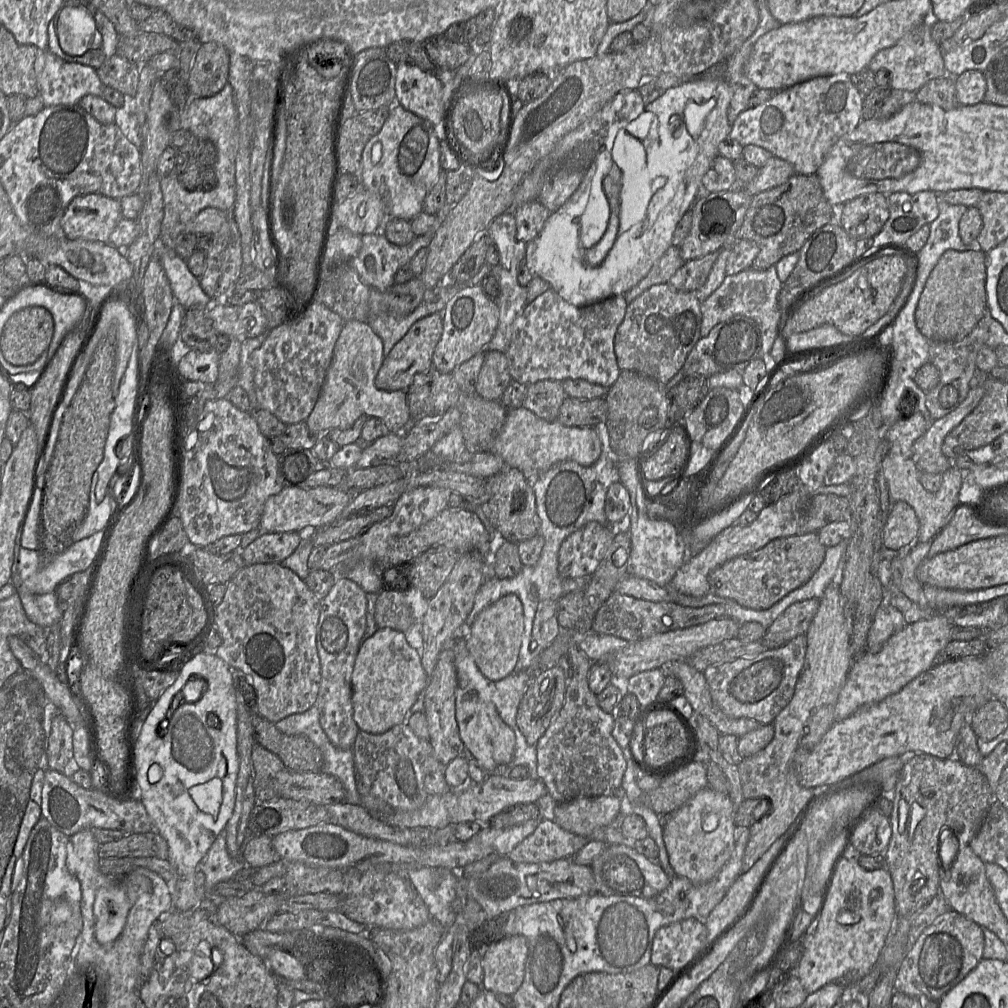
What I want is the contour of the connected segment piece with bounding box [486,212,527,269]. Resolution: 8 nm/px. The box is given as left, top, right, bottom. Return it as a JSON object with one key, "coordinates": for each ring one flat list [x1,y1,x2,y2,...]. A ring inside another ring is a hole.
{"coordinates":[[513,212,497,216,487,228,486,234,491,238,499,252,499,265,509,269,512,260,523,263,527,243,517,236,516,221]]}

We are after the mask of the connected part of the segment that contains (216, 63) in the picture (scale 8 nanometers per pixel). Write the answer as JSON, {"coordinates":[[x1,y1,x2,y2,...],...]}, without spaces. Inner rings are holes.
{"coordinates":[[215,42,202,43,189,75,190,93,199,98,216,95,228,83,229,51]]}

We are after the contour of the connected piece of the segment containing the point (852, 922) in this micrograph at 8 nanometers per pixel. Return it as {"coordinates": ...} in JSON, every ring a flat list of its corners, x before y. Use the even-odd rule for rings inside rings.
{"coordinates":[[849,850,838,860,824,907,814,928,804,937,804,953,799,962,797,977,809,994,849,971,868,974,893,934,898,916,890,873,882,869,865,870,853,856]]}

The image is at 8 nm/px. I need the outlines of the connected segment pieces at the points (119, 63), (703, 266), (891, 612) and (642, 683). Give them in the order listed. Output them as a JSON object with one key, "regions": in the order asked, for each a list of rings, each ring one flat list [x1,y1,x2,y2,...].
{"regions":[[[115,54,96,69,96,72,104,85,118,90,126,97,136,95,140,76,137,64]],[[722,247,706,256,685,262,668,283,678,291,695,292,707,281,721,251]],[[882,602,878,607,867,637,867,651,877,653,885,642,907,625,903,615,891,604]],[[660,668,639,672,628,680,628,692,635,695,643,708,648,708,656,702,665,681,665,673]]]}

